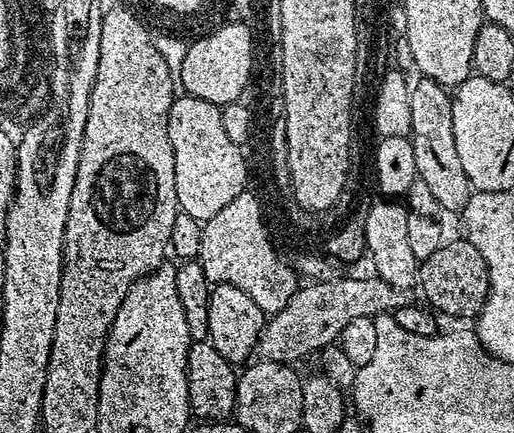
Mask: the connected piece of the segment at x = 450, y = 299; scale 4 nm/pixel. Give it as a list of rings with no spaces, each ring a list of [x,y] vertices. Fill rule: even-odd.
[[[456,238],[444,250],[436,250],[432,258],[421,261],[420,289],[426,295],[425,303],[443,317],[473,321],[482,313],[490,293],[490,274],[480,250],[464,238]]]

